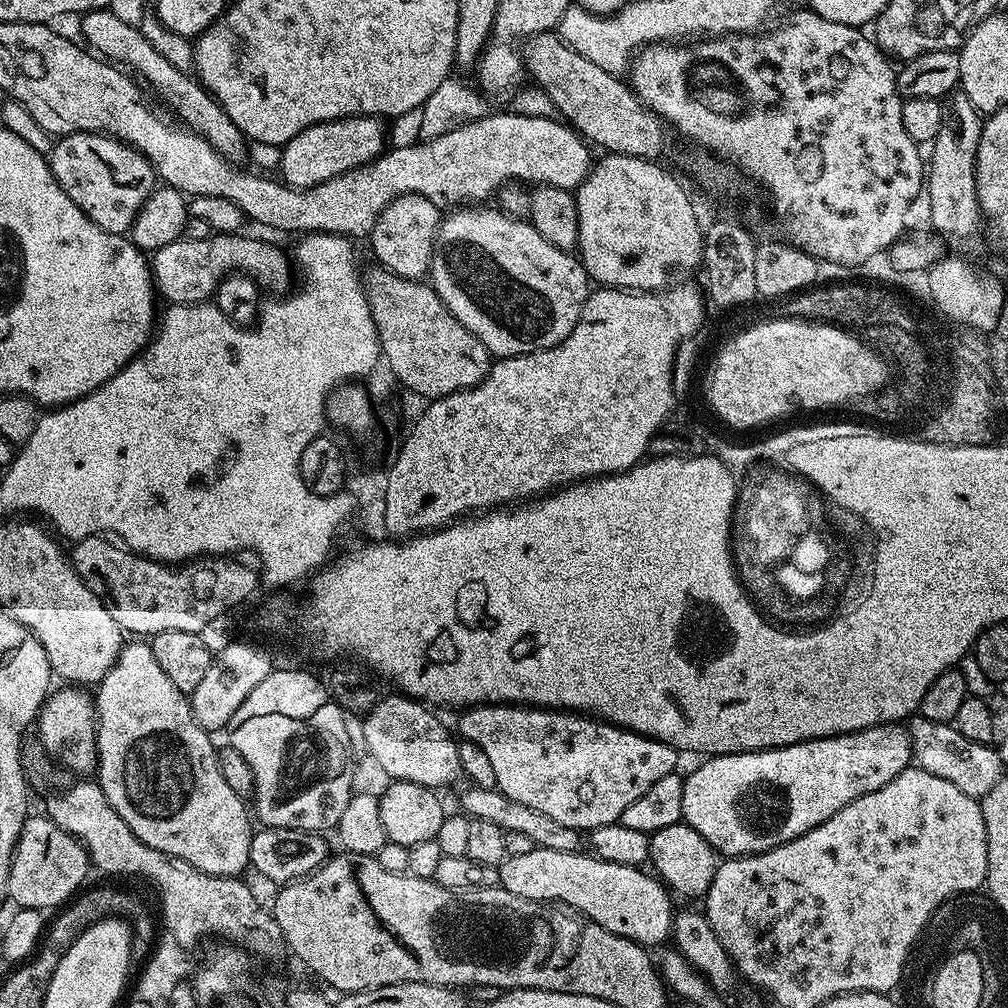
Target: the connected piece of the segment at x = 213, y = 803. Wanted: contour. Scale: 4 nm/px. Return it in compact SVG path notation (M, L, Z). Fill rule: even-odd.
M125 643L120 650L120 657L95 689L94 707L94 772L101 790L122 822L126 822L134 835L154 850L182 858L206 874L239 877L240 871L249 867L250 842L254 831L249 809L247 812L242 797L230 790L220 769L217 745L212 745L213 737L193 718L189 697L180 692L178 686L166 678L162 666L158 666L151 643Z

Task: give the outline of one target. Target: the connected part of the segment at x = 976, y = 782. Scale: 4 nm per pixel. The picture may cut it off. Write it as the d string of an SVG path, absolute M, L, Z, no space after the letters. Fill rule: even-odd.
M919 714L913 715L906 724L908 737L912 739L912 759L915 767L926 770L930 774L938 774L938 778L946 778L946 782L954 782L962 794L970 794L977 798L988 793L990 786L1005 775L1005 765L992 744L979 744L967 740L952 724L930 722L930 718Z

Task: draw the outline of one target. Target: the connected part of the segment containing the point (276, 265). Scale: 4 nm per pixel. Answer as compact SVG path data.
M213 234L210 238L205 238L203 242L194 242L193 240L185 240L183 238L175 240L174 242L170 242L170 246L162 246L158 251L151 253L150 256L150 267L152 270L152 283L159 295L161 297L164 296L168 299L167 303L169 305L173 304L199 304L201 302L207 301L209 297L215 293L216 288L220 284L220 281L224 279L225 276L228 275L229 272L244 272L247 276L252 277L253 280L256 281L257 285L261 289L267 290L269 288L269 293L272 294L284 294L289 291L293 287L292 284L292 272L288 269L288 260L290 264L290 256L283 252L282 249L279 248L276 244L267 244L264 240L255 240L252 236L244 236L245 234Z

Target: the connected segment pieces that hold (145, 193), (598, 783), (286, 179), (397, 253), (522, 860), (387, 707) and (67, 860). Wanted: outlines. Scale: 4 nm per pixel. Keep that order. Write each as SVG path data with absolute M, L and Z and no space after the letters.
M75 132L59 137L51 145L50 163L58 186L107 232L127 233L138 210L158 184L156 171L139 150L100 132Z
M482 704L461 711L460 736L474 742L491 763L496 787L506 798L522 802L541 814L562 822L562 826L591 830L598 826L615 824L622 810L642 798L658 778L677 771L677 749L653 740L651 736L639 736L631 728L619 728L617 724L605 724L588 714L577 714L567 710L549 710L535 706L513 706L511 704Z
M347 116L341 120L327 120L302 130L288 144L279 149L278 176L290 188L318 186L338 174L369 164L385 149L386 124L379 116Z
M402 194L391 200L382 210L370 237L375 263L407 280L423 281L432 266L432 248L440 228L442 209L422 194Z
M533 846L530 854L507 857L499 869L500 884L510 890L510 894L568 904L598 922L598 926L630 938L636 944L663 945L669 939L674 915L673 897L655 875L647 876L640 868L618 866L583 851L563 852Z
M403 694L385 695L365 715L367 748L393 781L410 781L433 790L463 777L457 741L426 704Z
M29 815L25 820L10 862L8 900L16 903L17 909L59 909L81 891L80 883L90 873L90 861L84 845L59 828L47 815L39 815Z

